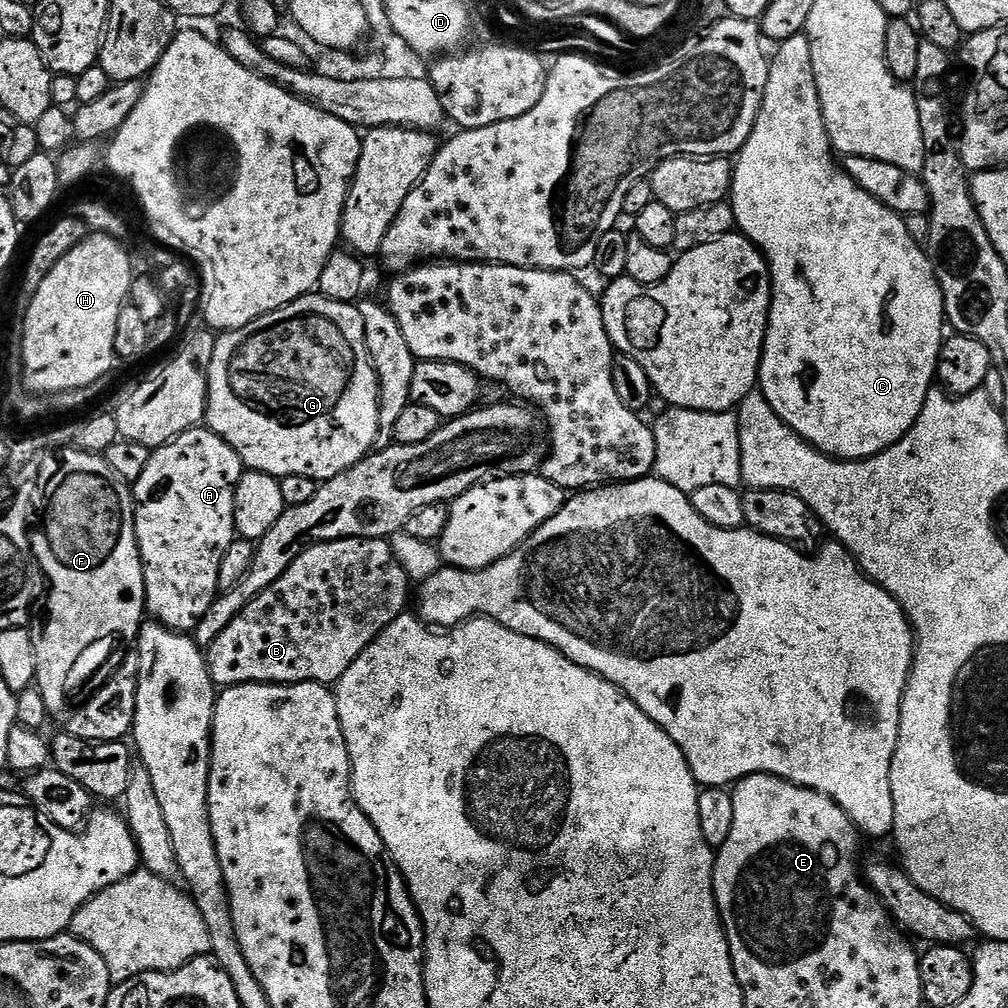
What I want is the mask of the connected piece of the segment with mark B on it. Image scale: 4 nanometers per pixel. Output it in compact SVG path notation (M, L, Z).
M353 538L350 540L328 540L325 544L312 544L284 571L282 578L278 578L278 582L274 582L266 590L262 590L262 594L258 594L258 598L251 600L242 610L242 614L238 614L238 618L234 618L234 622L230 622L230 626L226 626L226 630L222 630L222 634L218 634L218 638L206 652L208 673L212 675L212 680L217 689L220 690L233 688L239 684L322 684L334 686L340 681L342 674L346 674L346 670L350 670L350 666L354 666L358 654L362 654L362 650L366 650L366 646L370 646L370 642L374 642L374 638L378 638L378 634L382 634L382 630L386 630L386 626L390 626L390 622L405 615L407 608L404 607L408 604L408 584L410 585L410 573L402 566L402 562L398 562L396 552L387 539Z

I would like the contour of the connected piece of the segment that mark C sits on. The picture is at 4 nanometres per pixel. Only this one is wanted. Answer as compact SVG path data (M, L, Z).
M801 34L779 41L777 48L780 49L770 56L768 81L760 103L760 113L754 122L754 130L748 141L740 147L734 160L730 193L736 228L741 236L745 236L760 249L760 253L768 261L768 273L772 275L772 308L768 311L768 329L764 339L764 353L760 359L758 388L763 392L766 402L770 402L778 418L782 418L782 422L786 422L786 426L790 426L797 436L808 441L820 452L838 460L865 460L894 446L894 442L898 442L912 429L918 414L922 414L922 406L928 393L933 391L934 381L938 376L940 345L946 339L944 295L932 259L922 247L921 241L919 244L912 237L912 232L908 229L909 221L860 188L858 182L844 171L826 130L814 74L812 47L807 35Z

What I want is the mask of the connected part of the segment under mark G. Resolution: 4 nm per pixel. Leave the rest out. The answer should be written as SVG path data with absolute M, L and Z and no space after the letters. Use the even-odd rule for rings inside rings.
M319 294L303 296L293 304L282 306L254 322L250 326L242 326L233 332L225 332L214 346L214 358L208 371L208 411L207 427L214 434L223 438L234 451L240 455L245 469L253 472L264 472L268 476L305 476L317 482L323 482L350 470L358 461L364 459L377 447L376 436L380 430L380 383L376 377L374 366L368 357L364 341L364 323L360 317L360 309L355 303L343 304L327 300Z

